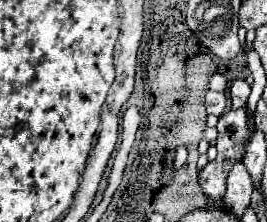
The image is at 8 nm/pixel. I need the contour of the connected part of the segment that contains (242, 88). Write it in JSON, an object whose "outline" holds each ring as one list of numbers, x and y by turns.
{"outline":[[235,80,229,90,231,90,231,108,233,110,243,108,245,102,247,102,247,98,249,98,249,92,251,92,249,84,243,82,243,80]]}

